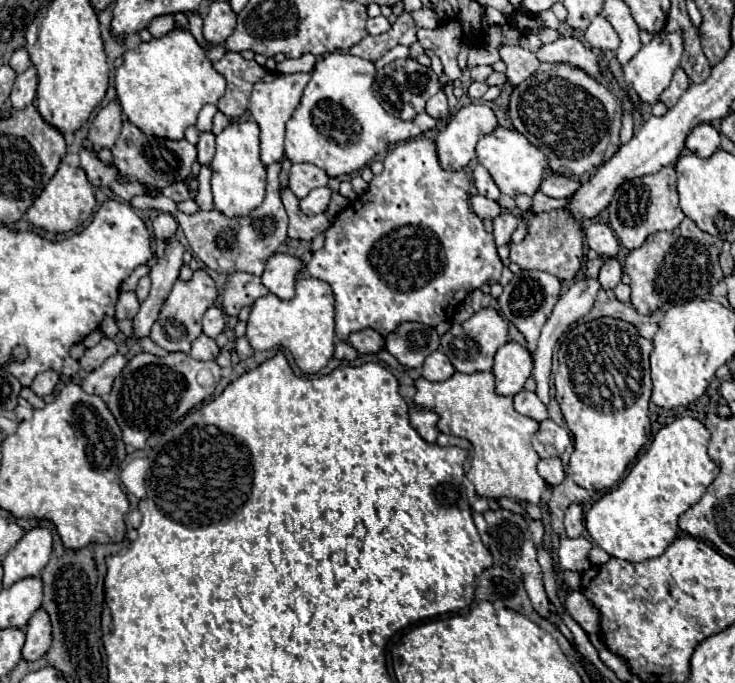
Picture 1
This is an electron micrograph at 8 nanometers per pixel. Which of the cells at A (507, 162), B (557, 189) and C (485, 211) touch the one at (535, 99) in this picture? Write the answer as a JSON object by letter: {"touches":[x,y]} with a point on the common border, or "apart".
{"A":{"touches":[533,145]},"B":{"touches":[565,176]},"C":"apart"}

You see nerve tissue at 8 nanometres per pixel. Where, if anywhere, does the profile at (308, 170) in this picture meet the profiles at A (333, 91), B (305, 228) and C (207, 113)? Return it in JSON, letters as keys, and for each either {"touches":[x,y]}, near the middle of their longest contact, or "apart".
{"A":{"touches":[314,165]},"B":{"touches":[289,185]},"C":"apart"}

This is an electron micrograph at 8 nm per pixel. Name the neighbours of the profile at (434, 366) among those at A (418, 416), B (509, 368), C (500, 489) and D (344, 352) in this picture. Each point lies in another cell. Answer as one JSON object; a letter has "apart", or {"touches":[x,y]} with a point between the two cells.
{"A":"apart","B":"apart","C":{"touches":[435,381]},"D":"apart"}

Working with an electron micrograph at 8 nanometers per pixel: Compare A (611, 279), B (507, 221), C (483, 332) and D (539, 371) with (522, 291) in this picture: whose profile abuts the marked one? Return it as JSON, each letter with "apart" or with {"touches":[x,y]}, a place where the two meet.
{"A":"apart","B":"apart","C":{"touches":[502,316]},"D":{"touches":[544,324]}}

